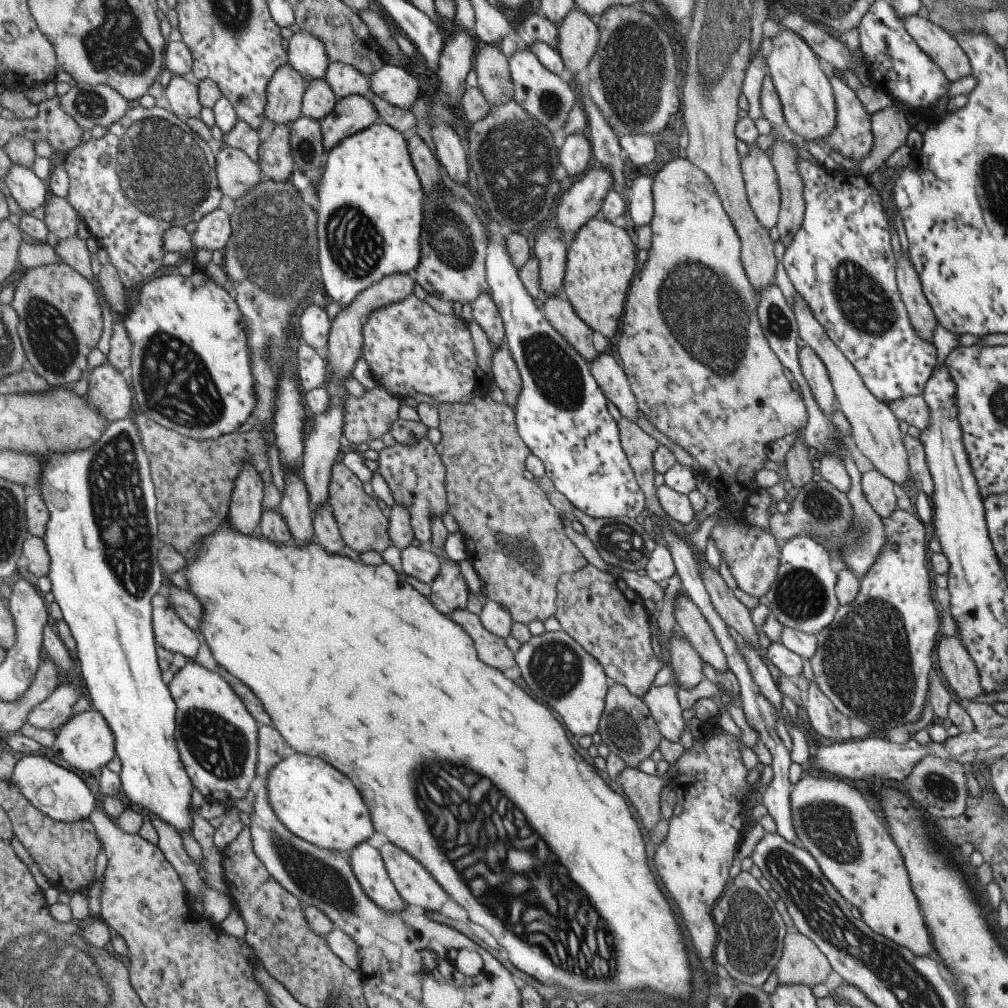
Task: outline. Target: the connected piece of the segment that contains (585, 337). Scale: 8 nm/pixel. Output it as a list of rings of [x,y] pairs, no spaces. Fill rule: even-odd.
[[[559,296],[547,297],[543,301],[543,316],[569,346],[589,364],[598,353],[591,343],[592,330],[575,314],[567,300]]]

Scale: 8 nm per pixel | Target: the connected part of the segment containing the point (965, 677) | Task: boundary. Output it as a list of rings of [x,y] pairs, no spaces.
[[[942,636],[937,642],[935,654],[947,686],[960,699],[970,701],[982,692],[976,666],[958,636]]]

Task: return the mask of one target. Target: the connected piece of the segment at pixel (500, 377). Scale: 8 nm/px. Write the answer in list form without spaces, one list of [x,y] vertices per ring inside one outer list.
[[[501,342],[500,347],[491,351],[491,381],[501,390],[504,402],[513,410],[519,391],[521,379],[508,348]]]

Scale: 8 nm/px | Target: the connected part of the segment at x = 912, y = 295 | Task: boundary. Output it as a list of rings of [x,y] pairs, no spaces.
[[[901,253],[899,257],[896,258],[895,264],[895,278],[898,293],[900,294],[901,302],[906,308],[906,313],[911,326],[917,331],[918,337],[927,339],[932,343],[932,332],[936,325],[936,318],[924,297],[917,271],[913,268],[908,253],[907,255]]]

